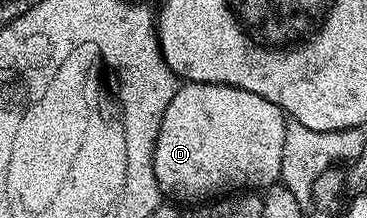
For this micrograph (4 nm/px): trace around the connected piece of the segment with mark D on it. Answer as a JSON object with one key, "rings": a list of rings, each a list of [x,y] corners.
{"rings":[[[183,82],[178,85],[175,89],[175,93],[173,94],[173,98],[169,102],[169,106],[165,110],[165,118],[161,118],[161,130],[157,134],[157,142],[155,143],[155,153],[153,154],[153,180],[159,183],[159,188],[163,192],[168,192],[171,196],[176,196],[176,201],[179,202],[195,202],[198,196],[207,196],[203,198],[211,198],[216,194],[214,192],[219,192],[222,188],[231,188],[227,190],[263,190],[266,189],[268,185],[272,185],[276,183],[280,179],[279,171],[281,170],[281,154],[285,148],[285,130],[287,129],[287,121],[288,117],[283,113],[279,107],[276,106],[273,102],[269,102],[269,98],[261,98],[261,94],[253,94],[249,90],[241,90],[240,88],[234,88],[233,86],[229,86],[228,84],[196,84],[194,82]]]}

